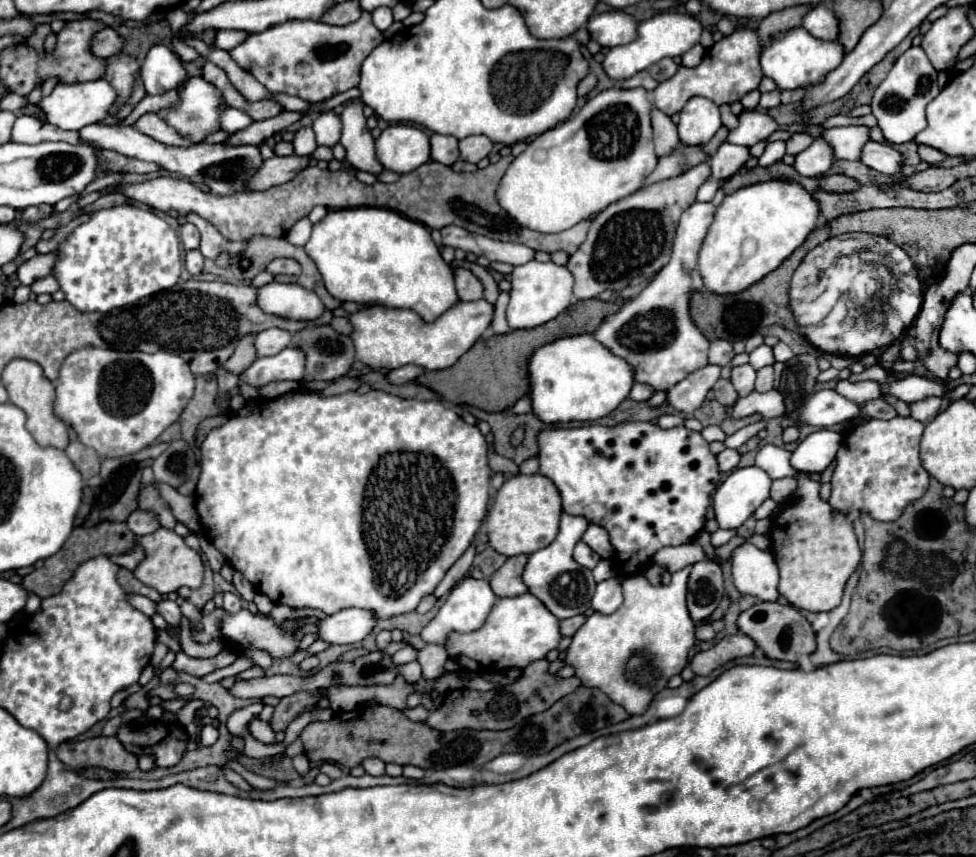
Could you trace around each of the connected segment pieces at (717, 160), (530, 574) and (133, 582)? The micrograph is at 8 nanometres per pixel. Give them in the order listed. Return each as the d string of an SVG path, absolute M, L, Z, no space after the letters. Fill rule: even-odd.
M724 142L718 152L710 158L710 166L712 166L712 178L722 182L726 178L730 178L734 172L738 172L744 162L750 158L750 148L748 146L738 146L738 144L730 144Z
M562 516L562 520L560 520L560 532L558 532L556 540L554 540L548 548L530 554L528 564L526 564L526 568L524 568L524 582L526 582L526 586L528 586L528 592L532 592L536 598L540 598L540 600L544 602L544 606L546 606L554 616L558 616L560 620L570 618L570 616L576 616L576 614L584 614L584 612L588 610L588 604L580 604L580 606L576 606L576 608L568 608L568 606L560 604L560 602L550 594L550 586L552 586L552 582L554 582L560 574L564 574L564 572L582 572L584 578L586 578L586 584L590 586L588 596L592 594L592 588L596 586L596 582L594 582L594 578L592 578L592 572L590 572L588 568L578 566L578 562L574 562L574 558L572 558L572 548L574 548L574 544L582 538L582 534L586 532L588 524L590 524L590 522L586 522L584 518Z
M120 568L120 572L118 572L118 584L120 584L126 592L136 592L136 594L148 596L148 598L150 598L150 600L154 600L154 602L158 602L158 600L162 598L154 588L142 586L142 584L134 578L134 574L132 574L130 570L126 570L126 568Z

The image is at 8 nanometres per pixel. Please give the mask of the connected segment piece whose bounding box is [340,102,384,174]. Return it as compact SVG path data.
M348 104L340 116L342 132L340 144L346 150L346 160L356 168L370 174L380 174L384 168L374 152L374 138L366 126L366 116L362 114L362 104Z

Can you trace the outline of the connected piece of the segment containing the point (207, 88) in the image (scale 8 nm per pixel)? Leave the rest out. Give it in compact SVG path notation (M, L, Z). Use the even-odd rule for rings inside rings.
M192 76L178 88L178 102L174 104L174 108L162 108L158 112L158 116L168 126L172 126L178 134L182 134L190 142L198 144L198 142L204 142L204 138L208 134L220 130L220 114L222 114L224 106L226 106L226 102L224 102L220 88L206 82L202 76Z

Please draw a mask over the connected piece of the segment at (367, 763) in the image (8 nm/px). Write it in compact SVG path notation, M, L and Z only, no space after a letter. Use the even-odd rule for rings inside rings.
M366 758L364 762L362 762L362 768L368 772L368 774L372 774L372 776L382 776L384 774L384 762L382 760L378 760L378 758Z

